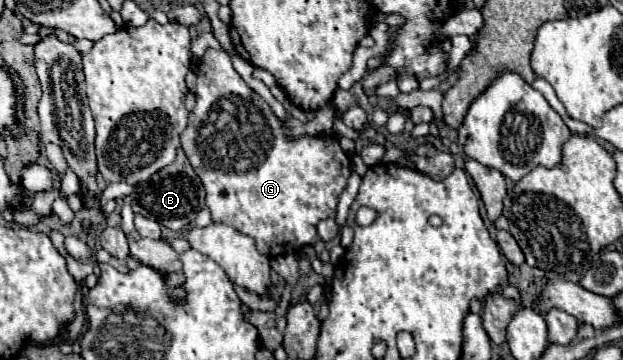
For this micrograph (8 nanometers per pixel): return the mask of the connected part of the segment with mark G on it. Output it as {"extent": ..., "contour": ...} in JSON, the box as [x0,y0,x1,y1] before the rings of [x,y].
{"extent":[180,48,352,256],"contour":[[[208,48],[196,82],[196,108],[190,112],[190,124],[180,134],[182,148],[192,162],[206,190],[206,206],[214,222],[232,226],[236,232],[256,240],[256,248],[268,256],[296,254],[304,246],[314,246],[320,238],[316,224],[336,216],[338,198],[346,188],[352,162],[334,136],[300,136],[288,138],[282,120],[278,120],[268,102],[256,94],[242,76],[232,68],[230,54]]]}

